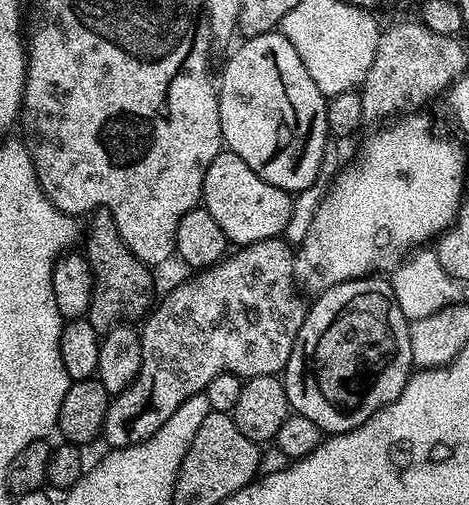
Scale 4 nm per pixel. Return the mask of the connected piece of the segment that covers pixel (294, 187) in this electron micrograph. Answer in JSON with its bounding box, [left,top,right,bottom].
[218,30,330,192]

